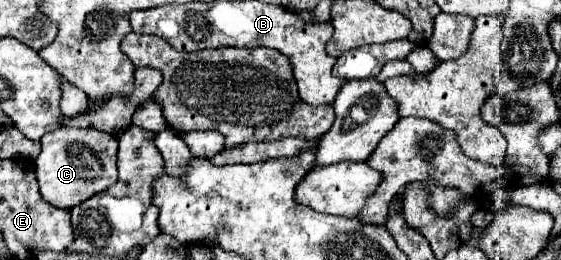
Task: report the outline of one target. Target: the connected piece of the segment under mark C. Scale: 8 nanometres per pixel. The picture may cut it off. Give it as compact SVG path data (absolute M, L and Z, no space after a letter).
M60 126L58 130L44 134L40 142L42 142L42 152L34 160L34 168L42 200L46 200L48 204L58 208L72 208L116 184L118 138L114 134L100 132L94 128Z

